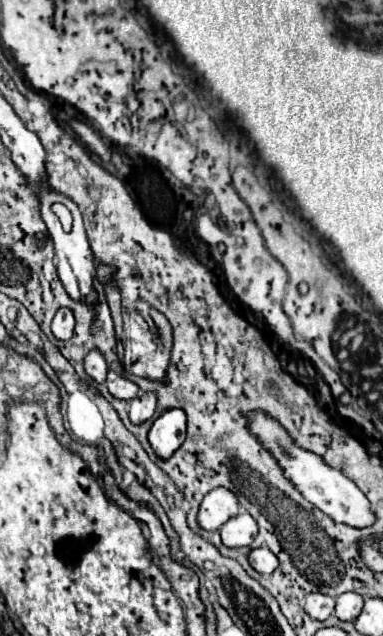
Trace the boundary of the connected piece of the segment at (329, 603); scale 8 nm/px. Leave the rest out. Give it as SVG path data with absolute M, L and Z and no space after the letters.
M313 592L305 598L305 612L313 618L313 620L327 620L331 614L333 614L333 608L335 608L335 600L331 596L325 596L321 592Z

